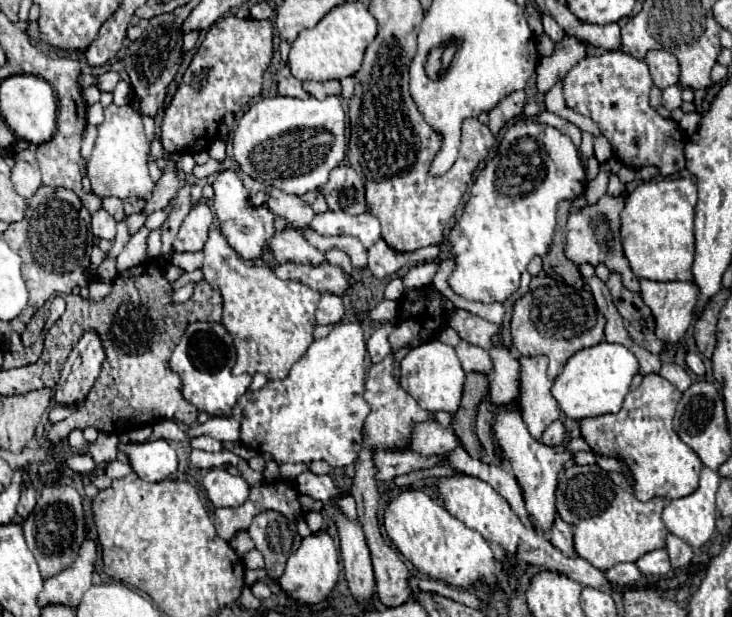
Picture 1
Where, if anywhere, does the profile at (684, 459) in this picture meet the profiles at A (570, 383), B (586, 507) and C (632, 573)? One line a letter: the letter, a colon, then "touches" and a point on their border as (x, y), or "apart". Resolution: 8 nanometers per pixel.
A: touches (606, 413)
B: touches (639, 498)
C: apart

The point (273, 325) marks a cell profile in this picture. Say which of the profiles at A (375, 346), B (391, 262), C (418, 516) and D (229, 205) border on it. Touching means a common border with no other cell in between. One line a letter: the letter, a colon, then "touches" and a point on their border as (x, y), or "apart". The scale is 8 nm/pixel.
A: apart
B: apart
C: apart
D: touches (228, 243)

